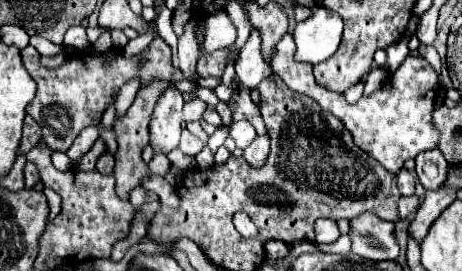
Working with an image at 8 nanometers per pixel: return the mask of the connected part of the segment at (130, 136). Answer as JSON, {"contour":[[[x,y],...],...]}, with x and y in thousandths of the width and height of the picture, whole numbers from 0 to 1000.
{"contour":[[[331,295],[331,303],[314,310],[297,339],[297,362],[284,384],[284,399],[266,428],[249,435],[249,450],[245,450],[245,480],[249,480],[253,531],[258,531],[253,539],[253,561],[249,561],[249,664],[253,664],[253,694],[249,701],[253,701],[258,731],[271,731],[275,738],[279,731],[279,701],[292,694],[292,686],[301,686],[305,657],[323,642],[323,620],[305,590],[305,561],[323,531],[323,435],[331,421],[331,399],[335,399],[344,354],[361,325],[383,325],[383,317],[374,303],[366,303],[366,295]]]}

